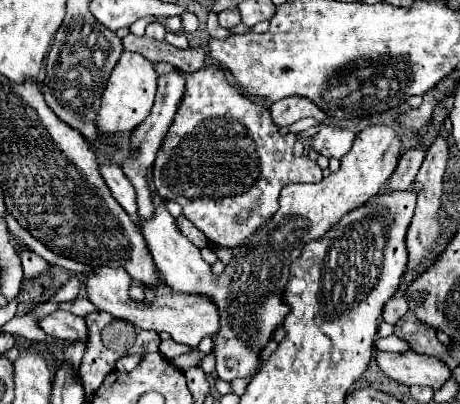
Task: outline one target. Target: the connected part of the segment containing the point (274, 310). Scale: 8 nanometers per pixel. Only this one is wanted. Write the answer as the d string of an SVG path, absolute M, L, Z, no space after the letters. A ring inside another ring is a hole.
M385 124L369 126L367 130L359 132L349 154L345 154L341 158L341 168L337 172L329 174L319 184L287 184L281 190L279 210L275 212L275 216L269 222L265 222L265 226L251 236L251 240L245 242L245 248L241 246L237 250L237 256L229 262L229 266L225 268L225 272L221 276L211 274L211 266L201 258L199 248L189 238L185 238L181 234L181 230L177 228L175 218L165 208L165 200L155 190L151 192L151 202L155 206L155 212L149 220L139 218L137 224L141 228L141 234L147 240L149 252L155 260L155 266L167 286L173 292L209 294L215 300L215 304L219 306L223 324L221 324L219 334L215 336L215 358L217 358L217 376L221 380L231 382L235 378L249 378L259 370L259 350L271 340L273 330L283 322L283 316L289 312L289 308L281 302L281 292L289 280L289 264L301 254L303 244L323 236L343 214L365 204L371 196L375 196L375 192L379 192L383 188L383 184L389 180L389 176L393 174L393 170L397 166L399 152L401 152L401 138L393 126L385 126Z

